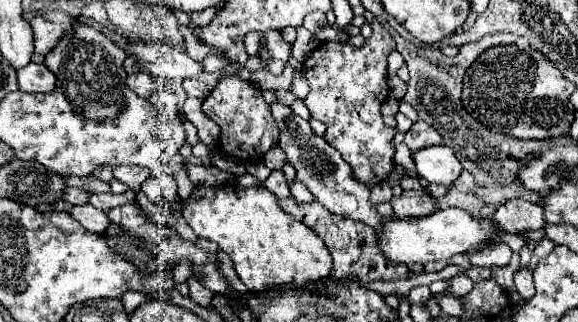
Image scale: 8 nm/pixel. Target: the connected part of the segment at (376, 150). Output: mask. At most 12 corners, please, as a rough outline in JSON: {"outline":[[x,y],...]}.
{"outline":[[378,20],[362,48],[322,42],[304,62],[304,104],[326,142],[376,186],[394,170],[382,122]]}

